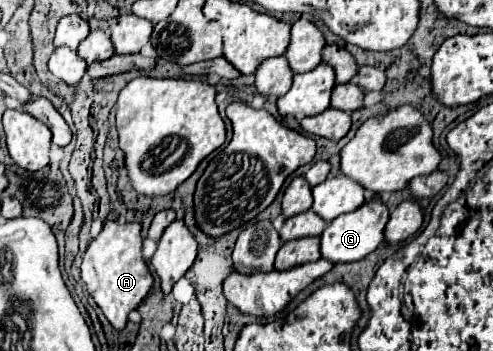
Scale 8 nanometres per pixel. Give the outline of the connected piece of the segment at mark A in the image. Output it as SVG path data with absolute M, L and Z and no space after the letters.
M104 222L102 232L88 244L80 266L88 294L94 298L102 314L116 330L122 330L126 326L130 310L138 308L138 304L144 300L144 296L152 286L152 276L140 254L142 250L140 230L142 228L136 222L130 224Z

